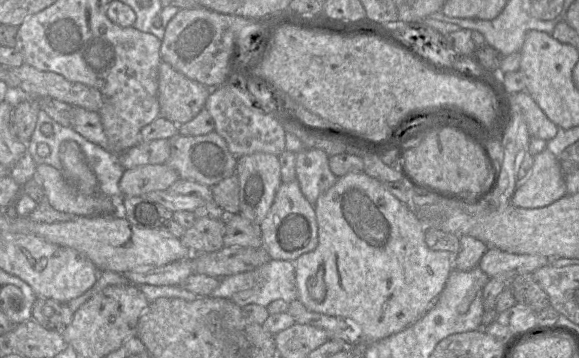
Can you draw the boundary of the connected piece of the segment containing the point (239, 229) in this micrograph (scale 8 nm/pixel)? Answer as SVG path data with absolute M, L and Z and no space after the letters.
M240 214L225 215L223 222L225 226L224 247L262 247L260 225L253 223Z

